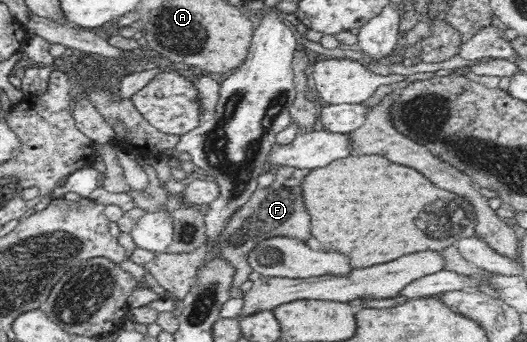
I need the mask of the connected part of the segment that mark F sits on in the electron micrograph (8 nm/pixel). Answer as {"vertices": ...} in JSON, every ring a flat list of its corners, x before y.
{"vertices":[[281,165,274,168,275,183,267,188,256,190,249,198,247,204,227,224,227,232,221,242,221,254,225,255,237,269,233,280,233,290,239,288,243,282,249,280,249,274,254,270,249,264,249,252,261,242,276,239,279,236,297,238,299,240,311,240,311,213,303,199,304,181,312,172,310,168,297,168,293,165]]}

